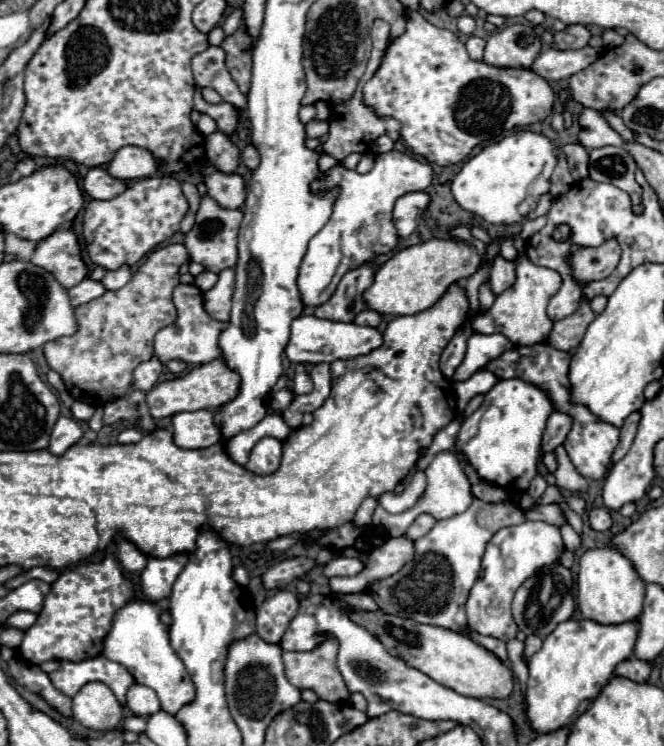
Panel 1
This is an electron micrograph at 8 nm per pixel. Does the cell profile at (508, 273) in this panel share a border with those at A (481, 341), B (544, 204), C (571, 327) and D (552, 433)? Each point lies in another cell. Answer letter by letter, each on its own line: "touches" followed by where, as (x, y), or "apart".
A: apart
B: apart
C: apart
D: apart

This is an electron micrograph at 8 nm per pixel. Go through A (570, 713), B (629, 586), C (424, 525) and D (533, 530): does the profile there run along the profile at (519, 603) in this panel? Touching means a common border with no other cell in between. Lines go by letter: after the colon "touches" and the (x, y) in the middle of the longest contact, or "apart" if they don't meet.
A: touches (556, 627)
B: touches (574, 595)
C: apart
D: touches (519, 587)

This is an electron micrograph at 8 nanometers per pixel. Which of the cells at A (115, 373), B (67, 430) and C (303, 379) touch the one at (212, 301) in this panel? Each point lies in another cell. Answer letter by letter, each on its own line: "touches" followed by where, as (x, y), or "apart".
A: apart
B: apart
C: apart

